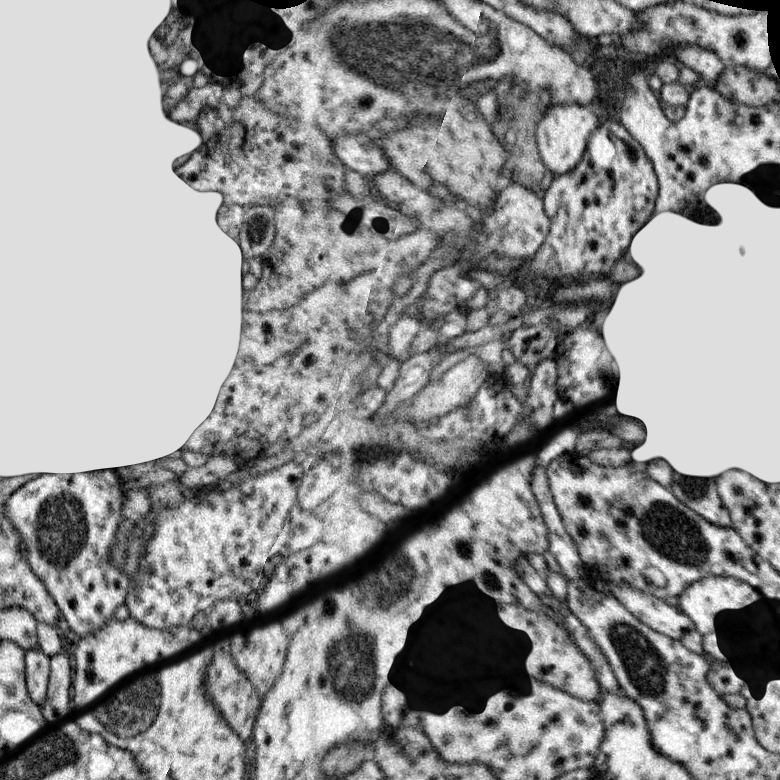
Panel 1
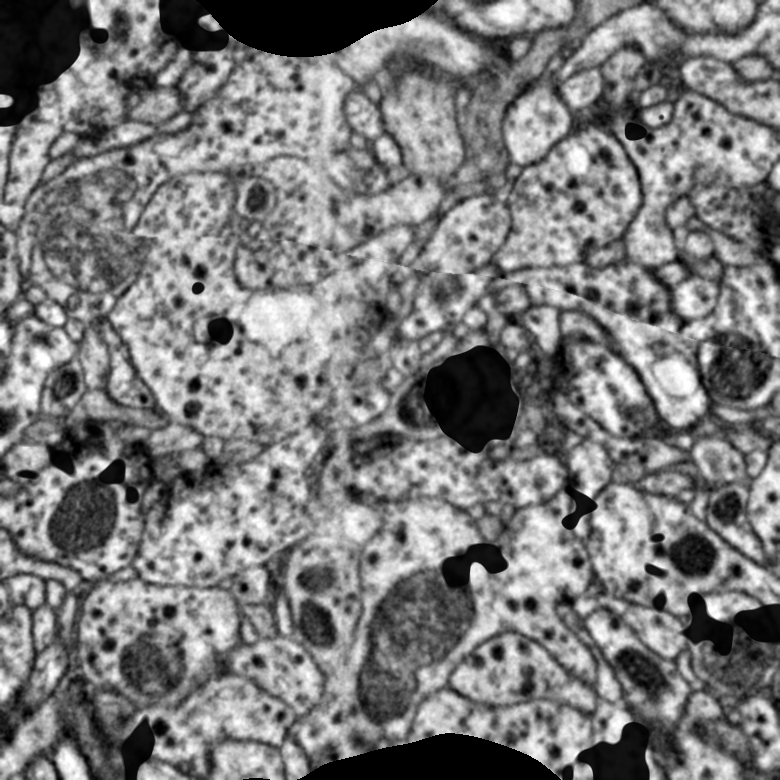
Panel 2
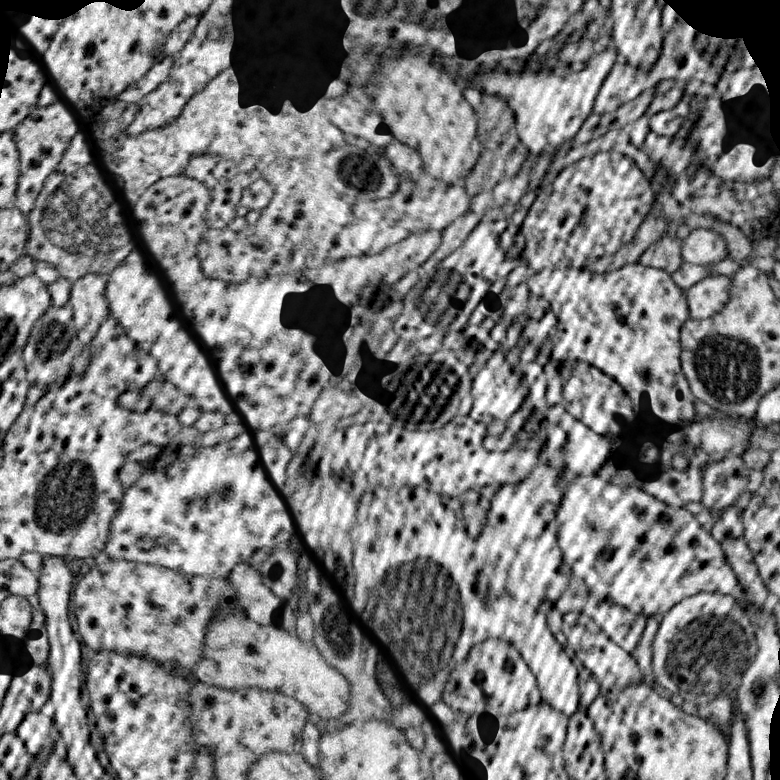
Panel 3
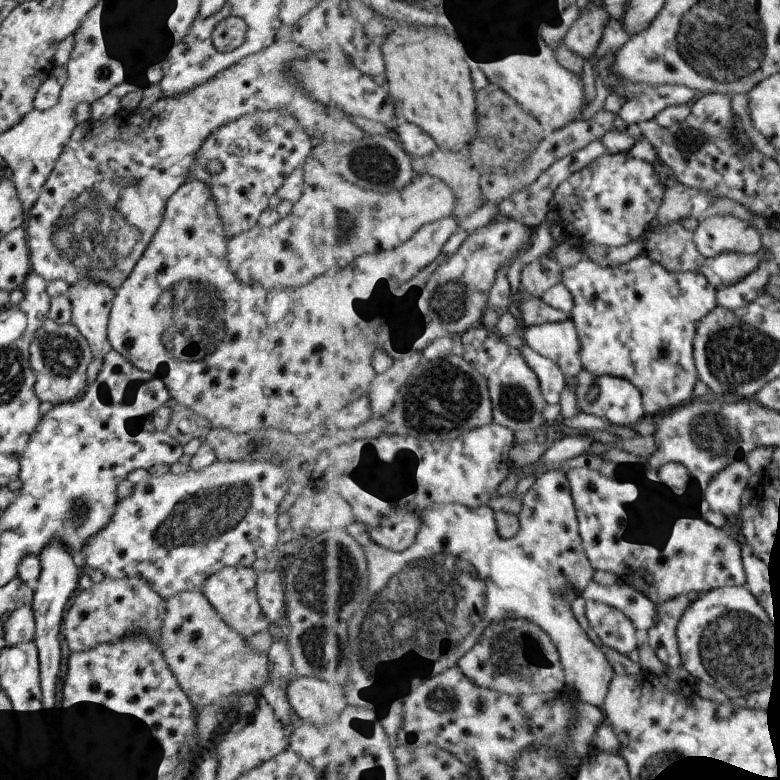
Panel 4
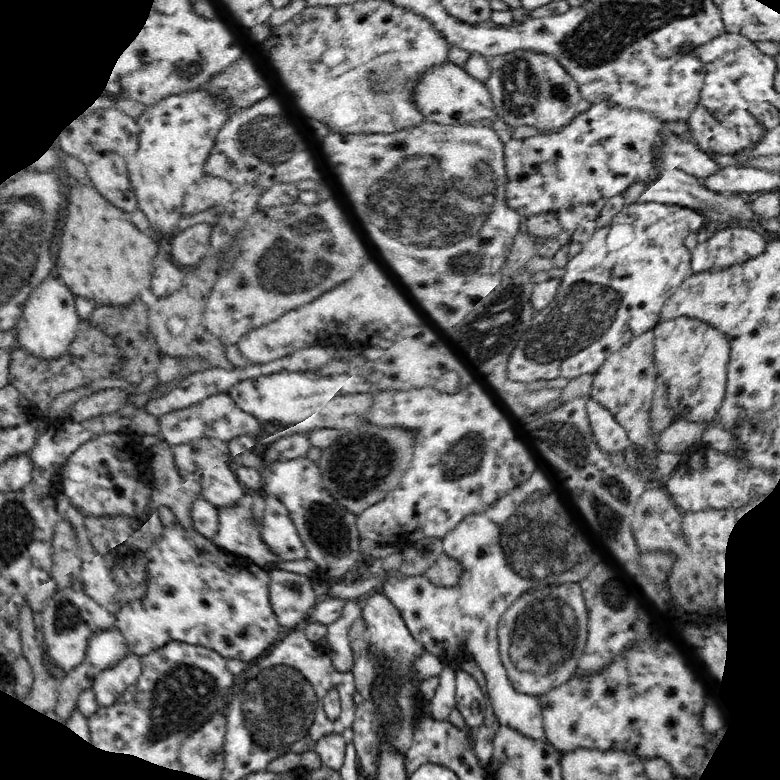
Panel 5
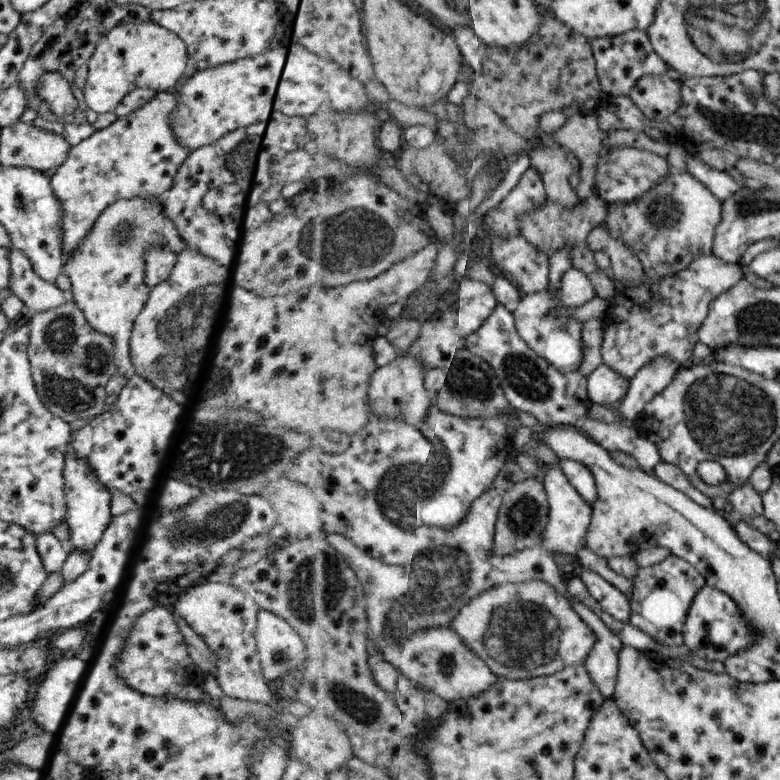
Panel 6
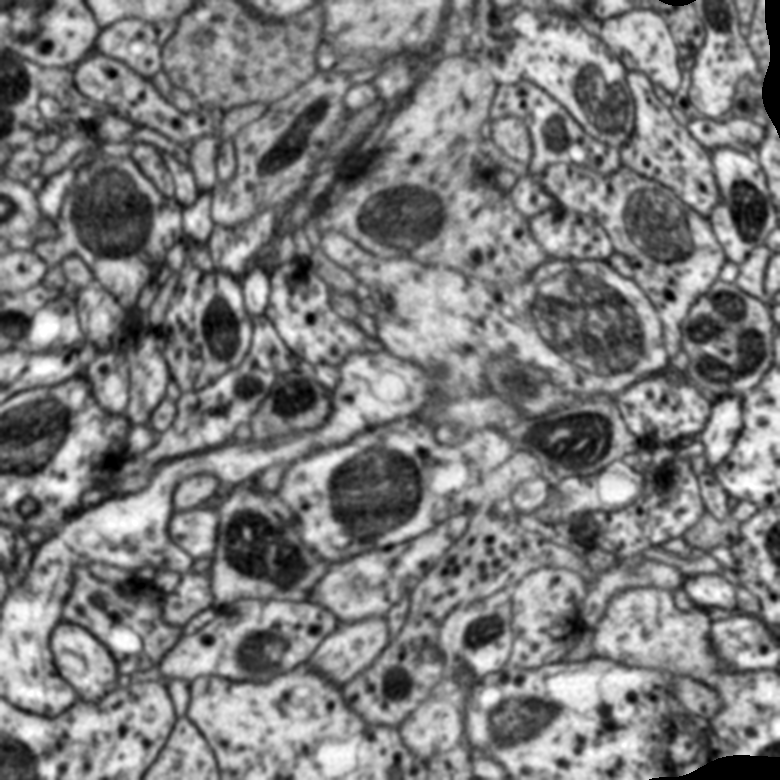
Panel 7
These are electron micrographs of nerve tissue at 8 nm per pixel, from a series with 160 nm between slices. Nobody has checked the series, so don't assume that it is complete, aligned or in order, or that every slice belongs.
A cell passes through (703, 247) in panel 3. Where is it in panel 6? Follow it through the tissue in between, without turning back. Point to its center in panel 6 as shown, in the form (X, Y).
(751, 216)

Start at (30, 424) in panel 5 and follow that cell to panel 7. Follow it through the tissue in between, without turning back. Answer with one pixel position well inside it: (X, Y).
(135, 42)

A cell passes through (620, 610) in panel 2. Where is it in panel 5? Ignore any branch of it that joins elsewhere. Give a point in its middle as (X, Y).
(441, 704)

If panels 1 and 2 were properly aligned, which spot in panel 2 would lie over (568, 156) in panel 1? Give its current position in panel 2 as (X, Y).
(533, 160)

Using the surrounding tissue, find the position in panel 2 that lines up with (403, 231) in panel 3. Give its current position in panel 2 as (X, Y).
(396, 222)

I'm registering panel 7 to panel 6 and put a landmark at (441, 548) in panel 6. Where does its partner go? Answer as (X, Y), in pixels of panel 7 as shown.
(351, 565)

